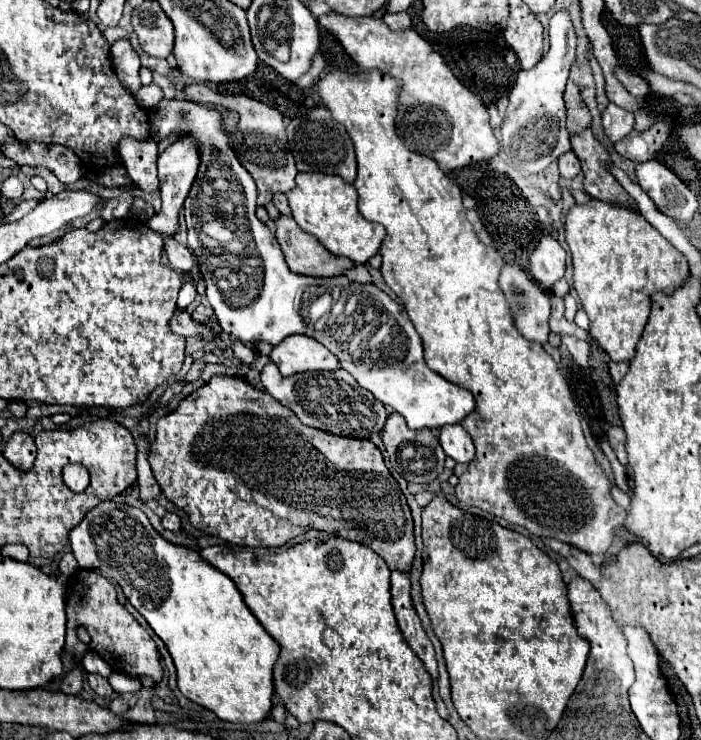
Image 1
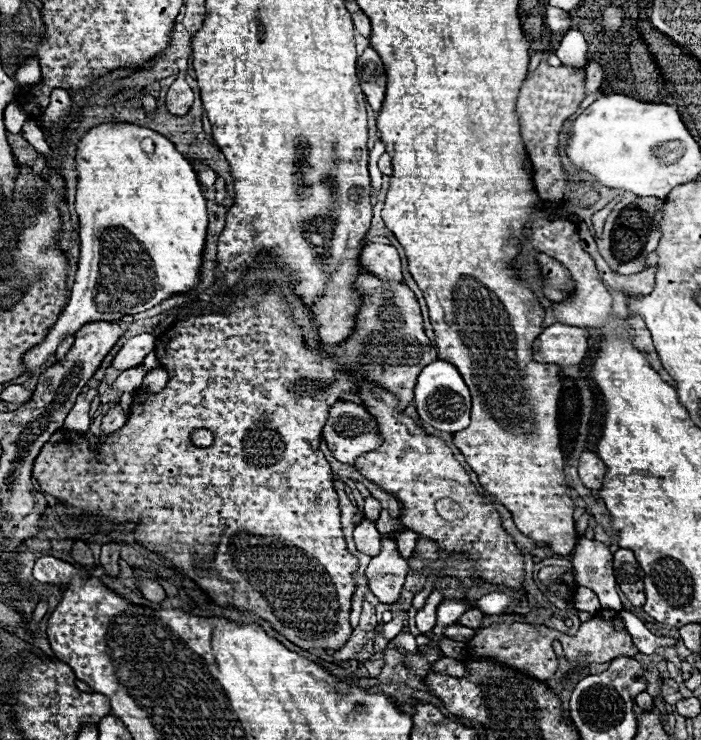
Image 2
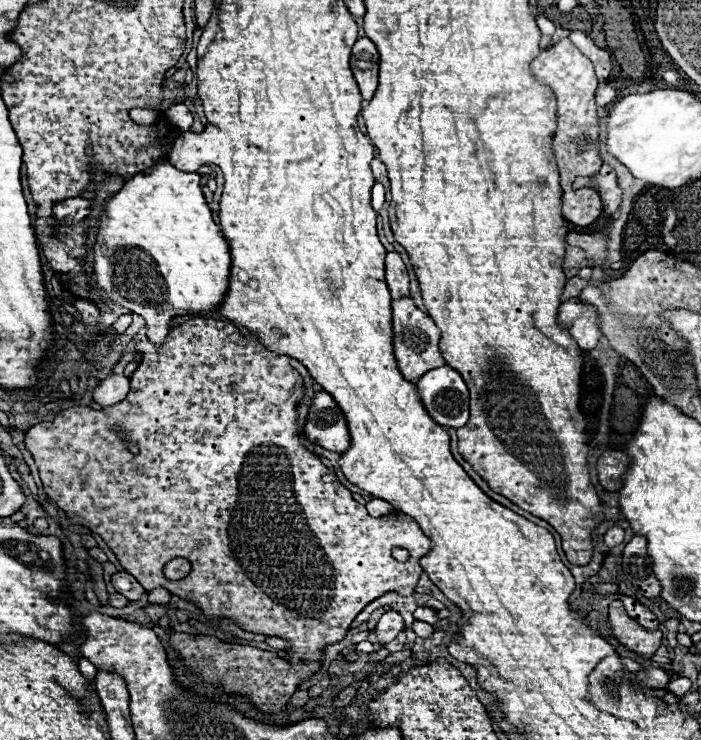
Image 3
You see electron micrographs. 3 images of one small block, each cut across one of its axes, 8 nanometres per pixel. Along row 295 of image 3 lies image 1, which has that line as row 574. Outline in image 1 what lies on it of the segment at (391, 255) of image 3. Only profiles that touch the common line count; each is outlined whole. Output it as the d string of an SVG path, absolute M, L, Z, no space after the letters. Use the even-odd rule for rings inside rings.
M392 572L392 606L394 606L394 614L398 618L398 626L406 638L406 642L410 644L410 648L418 654L418 658L422 658L422 662L426 664L428 672L432 674L432 678L438 676L436 670L436 656L434 656L434 648L432 642L428 640L420 618L416 616L414 608L412 608L412 600L410 600L410 576L408 572Z

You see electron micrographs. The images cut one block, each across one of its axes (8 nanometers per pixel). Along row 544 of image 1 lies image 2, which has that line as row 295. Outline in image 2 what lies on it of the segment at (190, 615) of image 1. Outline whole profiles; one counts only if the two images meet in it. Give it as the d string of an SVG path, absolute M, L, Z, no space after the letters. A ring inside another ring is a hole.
M100 124L82 138L76 156L76 170L78 190L74 206L80 218L80 260L76 282L64 312L50 328L44 344L38 344L26 352L24 366L28 372L34 372L44 362L48 362L60 340L78 332L82 324L88 324L90 320L116 322L126 314L138 314L176 294L186 294L200 284L208 230L206 198L200 194L200 182L192 164L174 148L168 138L136 124ZM144 138L152 138L156 146L154 154L148 154L140 148Z

